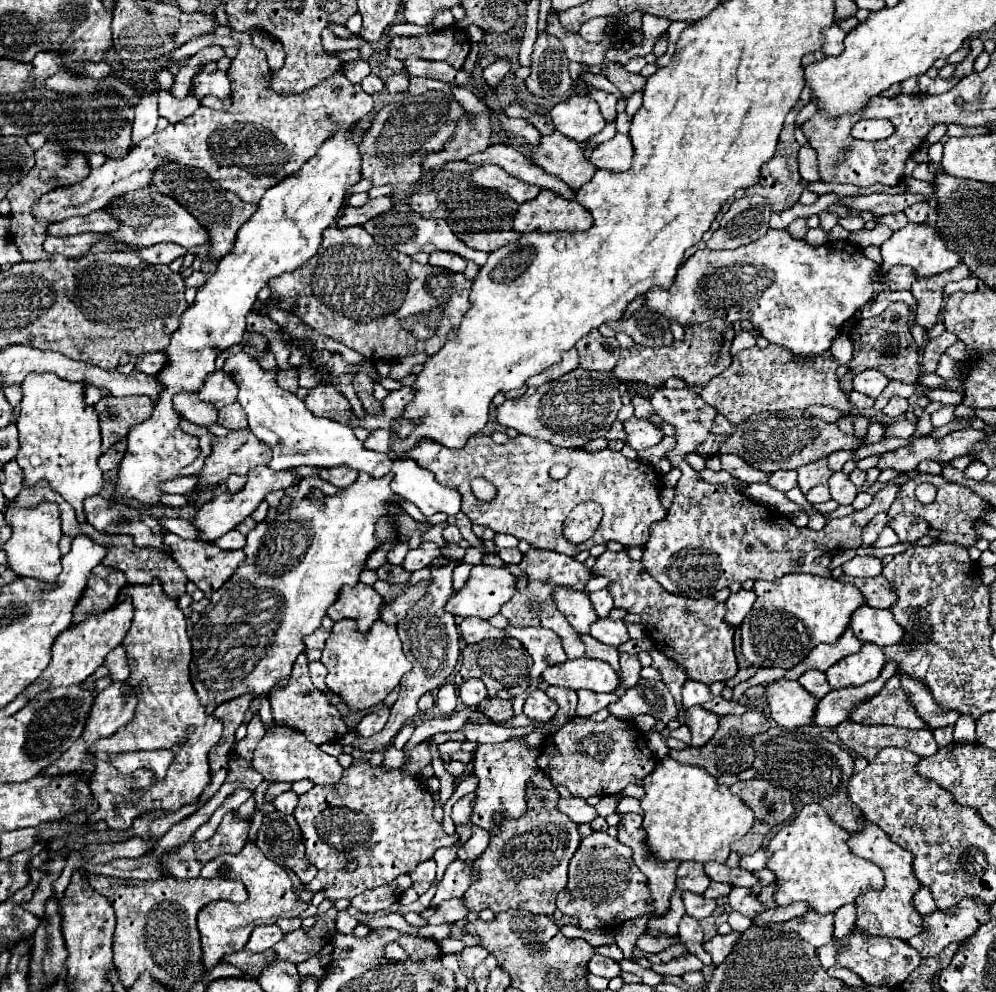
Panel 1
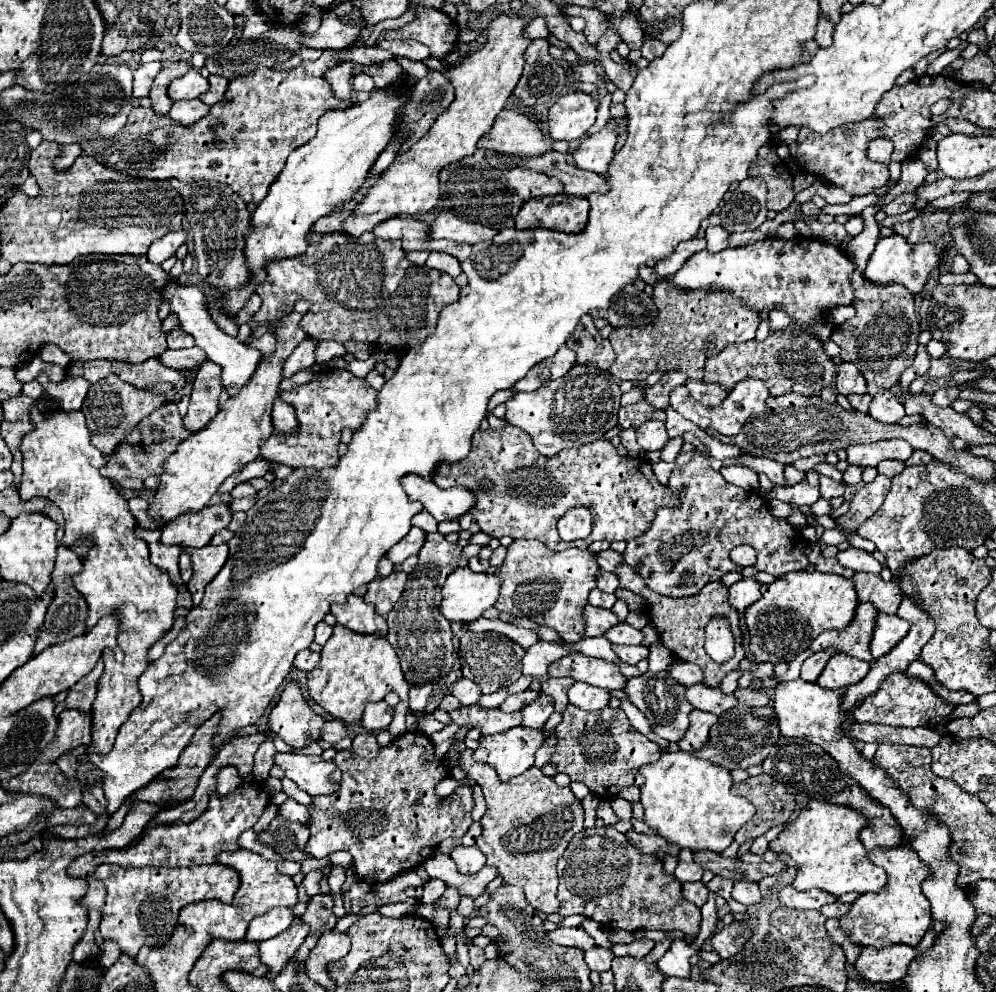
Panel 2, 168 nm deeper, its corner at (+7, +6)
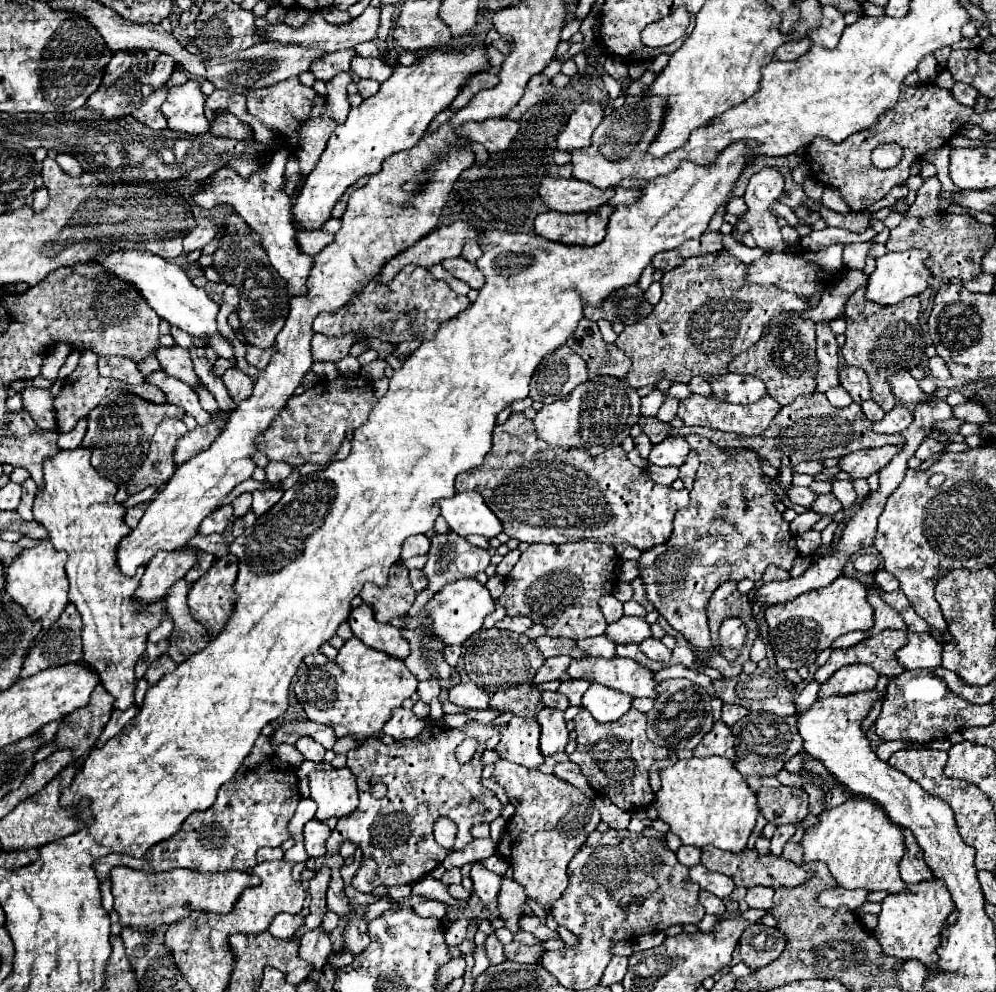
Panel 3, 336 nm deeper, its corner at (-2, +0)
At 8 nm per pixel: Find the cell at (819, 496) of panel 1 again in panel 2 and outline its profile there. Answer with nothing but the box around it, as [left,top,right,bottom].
[820,476,844,500]

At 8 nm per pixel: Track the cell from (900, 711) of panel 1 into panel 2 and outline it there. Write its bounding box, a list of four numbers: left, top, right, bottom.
[852,672,956,730]

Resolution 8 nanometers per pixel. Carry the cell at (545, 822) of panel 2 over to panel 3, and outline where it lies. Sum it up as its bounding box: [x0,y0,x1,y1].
[491,760,601,910]

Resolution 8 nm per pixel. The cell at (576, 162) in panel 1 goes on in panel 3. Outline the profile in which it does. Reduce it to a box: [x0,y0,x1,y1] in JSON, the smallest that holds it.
[457,118,519,154]

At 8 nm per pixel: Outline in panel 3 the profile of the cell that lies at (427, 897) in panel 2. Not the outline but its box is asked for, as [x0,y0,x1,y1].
[413,900,447,918]

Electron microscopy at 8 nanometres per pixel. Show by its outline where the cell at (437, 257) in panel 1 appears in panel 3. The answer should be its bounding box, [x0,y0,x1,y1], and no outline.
[441,258,485,288]

